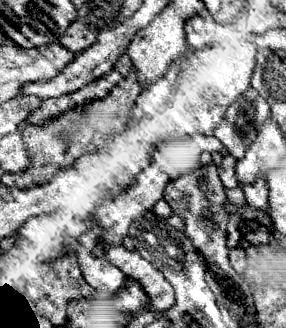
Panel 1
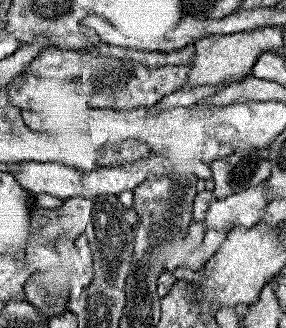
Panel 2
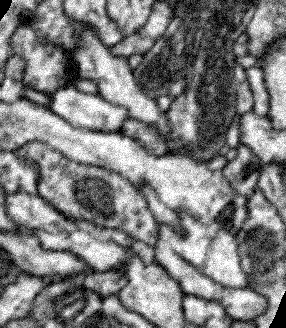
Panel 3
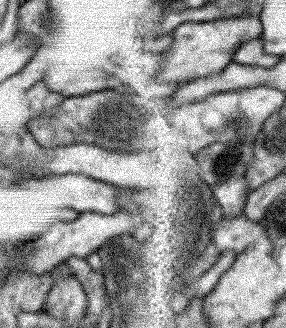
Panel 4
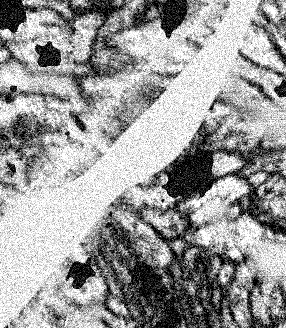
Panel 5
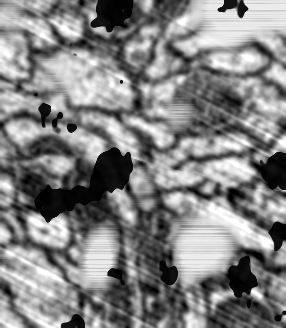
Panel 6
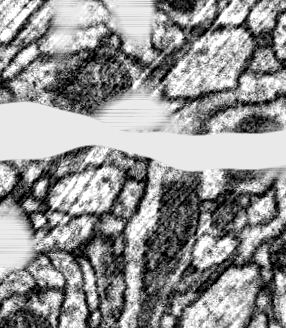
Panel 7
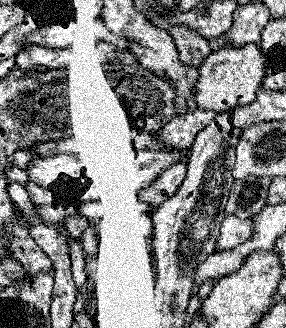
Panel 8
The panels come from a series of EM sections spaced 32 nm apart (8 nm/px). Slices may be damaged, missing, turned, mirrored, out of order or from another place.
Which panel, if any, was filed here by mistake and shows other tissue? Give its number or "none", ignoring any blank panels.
none

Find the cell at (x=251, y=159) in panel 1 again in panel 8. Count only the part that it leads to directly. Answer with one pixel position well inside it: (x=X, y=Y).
(x=231, y=233)

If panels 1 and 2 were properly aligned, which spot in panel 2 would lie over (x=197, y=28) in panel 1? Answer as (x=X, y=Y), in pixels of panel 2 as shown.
(x=268, y=61)

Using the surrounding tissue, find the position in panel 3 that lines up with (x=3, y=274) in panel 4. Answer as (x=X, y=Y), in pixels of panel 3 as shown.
(x=58, y=7)

